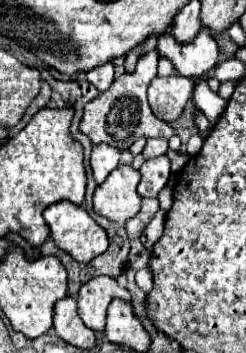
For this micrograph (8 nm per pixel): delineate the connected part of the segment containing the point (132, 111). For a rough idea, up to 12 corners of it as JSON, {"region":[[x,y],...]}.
{"region":[[158,52],[84,106],[80,130],[120,150],[174,130],[148,106]]}

